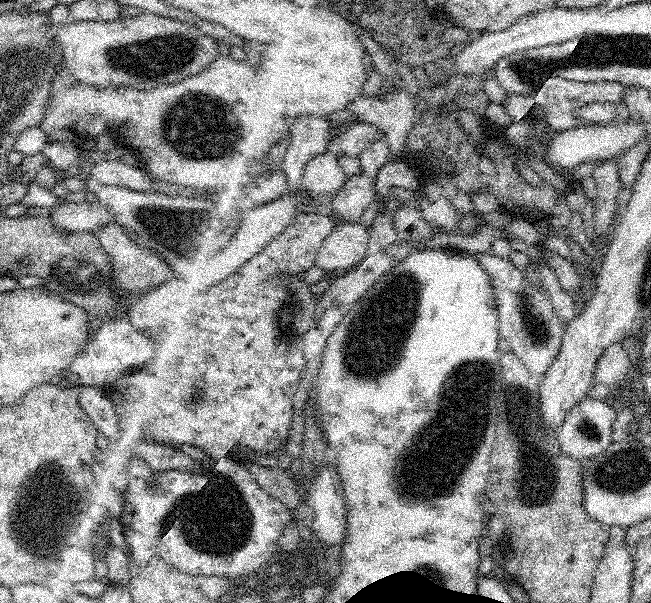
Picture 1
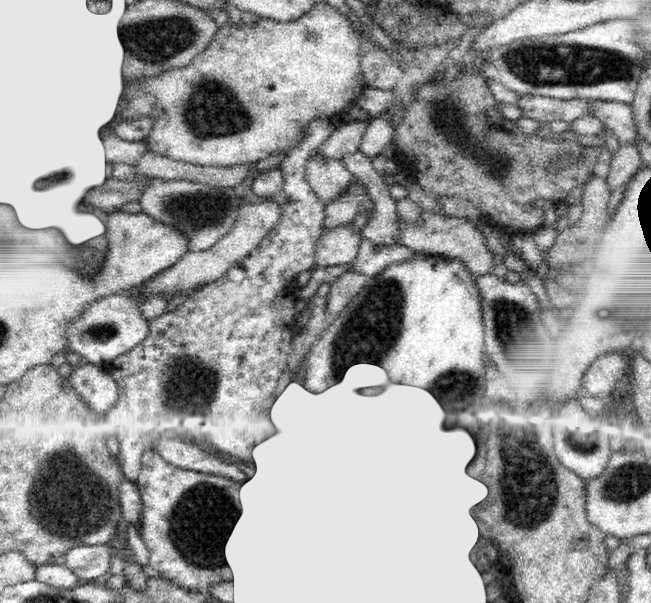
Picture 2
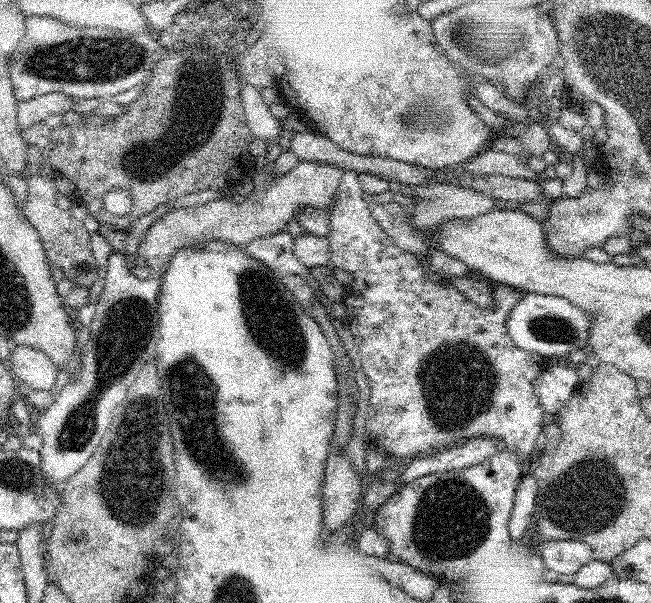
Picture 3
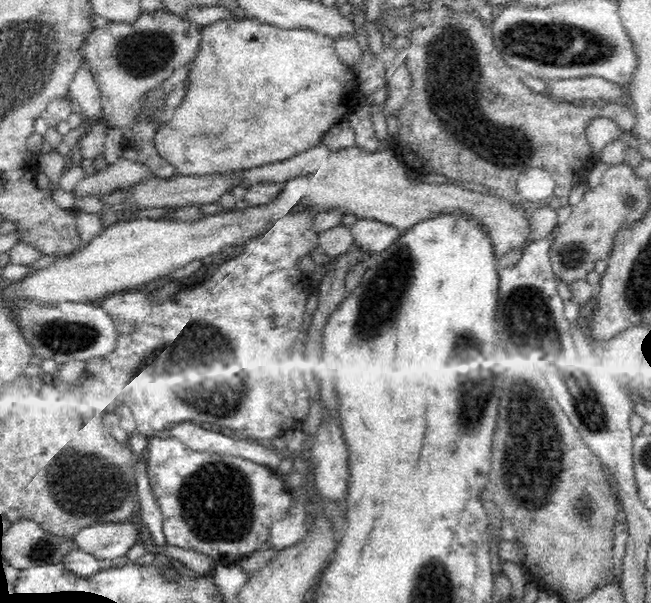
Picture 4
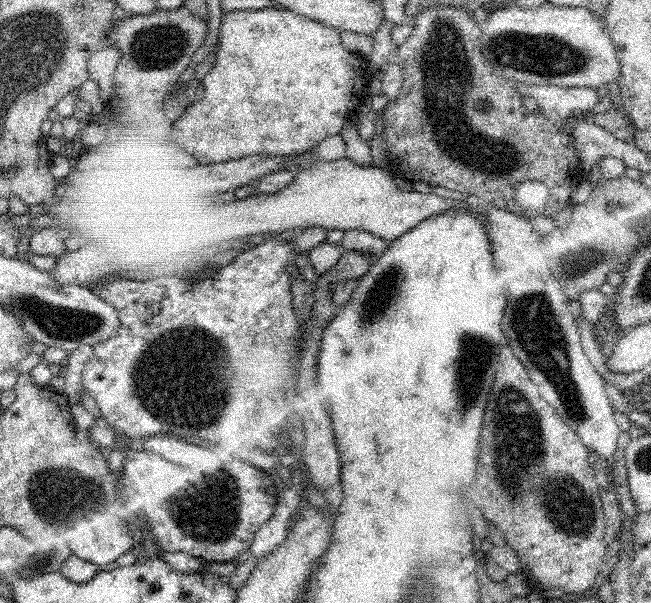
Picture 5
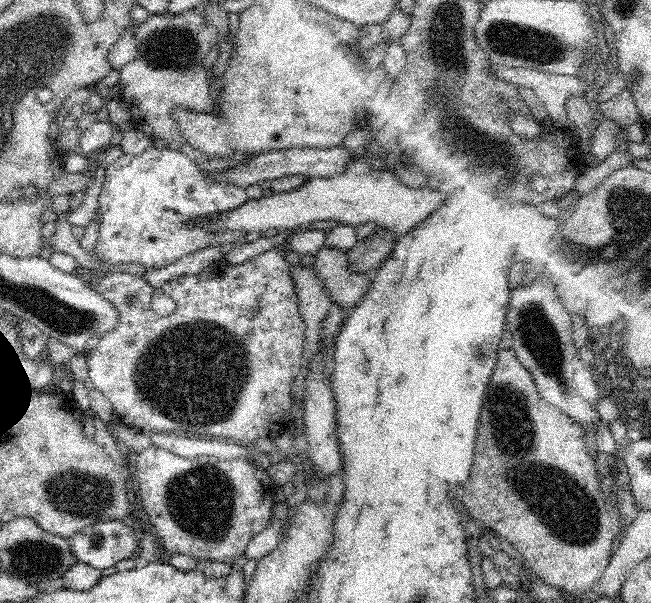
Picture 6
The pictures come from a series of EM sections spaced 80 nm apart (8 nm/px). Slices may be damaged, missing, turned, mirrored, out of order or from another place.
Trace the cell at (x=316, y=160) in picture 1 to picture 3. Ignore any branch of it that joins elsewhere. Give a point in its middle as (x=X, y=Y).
(x=267, y=211)

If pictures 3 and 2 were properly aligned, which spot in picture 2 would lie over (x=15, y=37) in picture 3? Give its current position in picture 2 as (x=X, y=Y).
(x=629, y=37)

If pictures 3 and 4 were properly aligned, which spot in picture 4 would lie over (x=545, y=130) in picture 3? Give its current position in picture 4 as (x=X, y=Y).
(x=87, y=142)

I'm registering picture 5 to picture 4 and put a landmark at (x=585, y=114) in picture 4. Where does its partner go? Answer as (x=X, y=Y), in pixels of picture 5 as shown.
(x=578, y=128)

